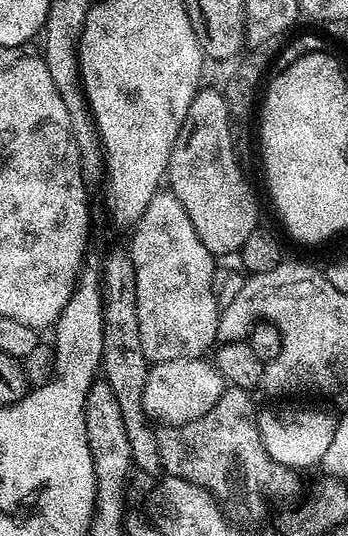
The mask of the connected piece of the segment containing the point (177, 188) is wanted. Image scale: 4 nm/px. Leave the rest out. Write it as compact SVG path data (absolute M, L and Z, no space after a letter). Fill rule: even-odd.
M202 86L187 109L187 117L171 149L167 183L173 195L187 209L199 241L215 257L240 252L243 241L258 230L257 199L241 172L239 152L233 146L233 128L224 94Z

